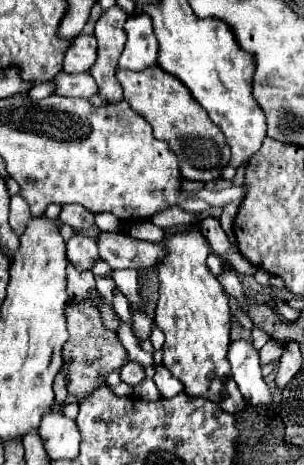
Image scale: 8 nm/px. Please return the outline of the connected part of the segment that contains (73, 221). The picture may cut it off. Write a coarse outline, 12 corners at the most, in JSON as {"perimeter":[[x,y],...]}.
{"perimeter":[[80,204],[62,206],[60,222],[74,230],[94,226],[94,214]]}

